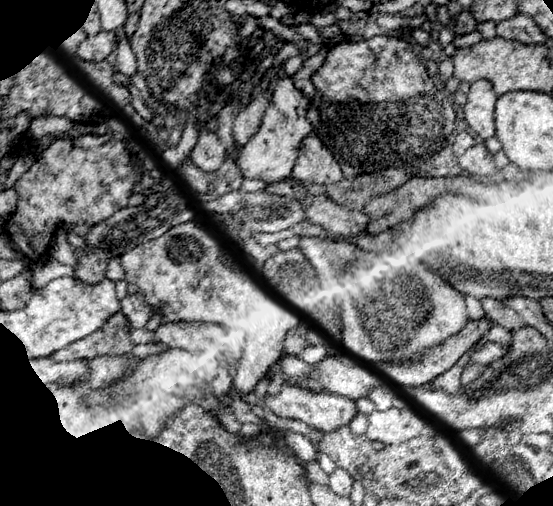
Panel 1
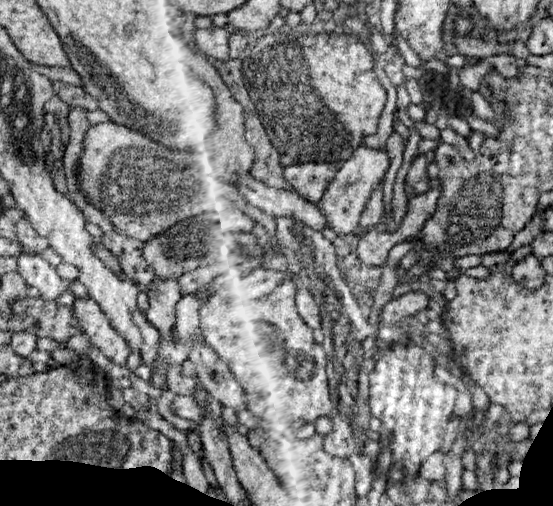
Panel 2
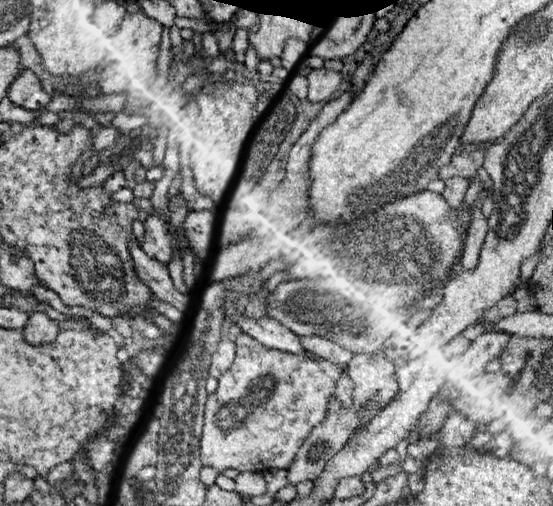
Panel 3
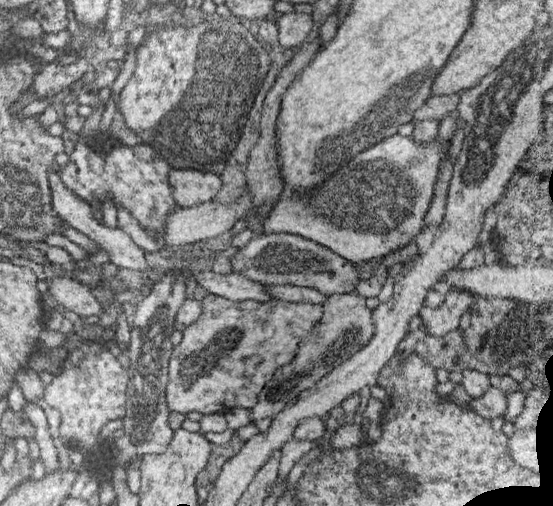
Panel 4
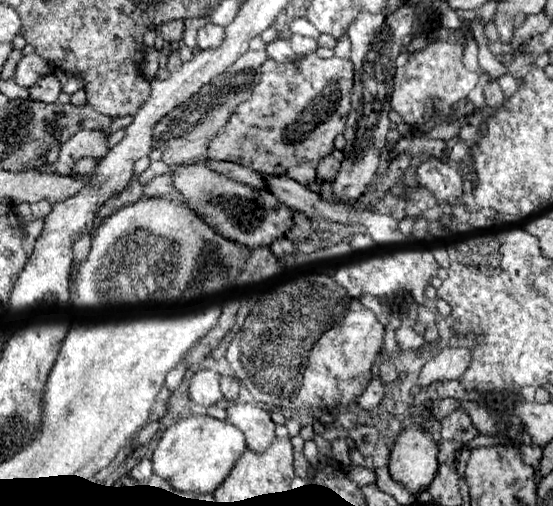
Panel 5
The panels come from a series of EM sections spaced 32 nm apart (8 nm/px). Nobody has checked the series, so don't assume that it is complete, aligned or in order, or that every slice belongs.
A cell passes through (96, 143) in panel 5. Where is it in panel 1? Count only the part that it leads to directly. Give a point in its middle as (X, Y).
(392, 427)

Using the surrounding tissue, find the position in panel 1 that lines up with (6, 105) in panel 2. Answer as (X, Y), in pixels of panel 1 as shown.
(527, 381)

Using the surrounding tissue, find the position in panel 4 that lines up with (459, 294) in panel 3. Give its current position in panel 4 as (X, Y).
(429, 244)

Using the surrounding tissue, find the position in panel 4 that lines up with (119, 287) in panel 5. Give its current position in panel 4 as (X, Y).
(396, 186)

